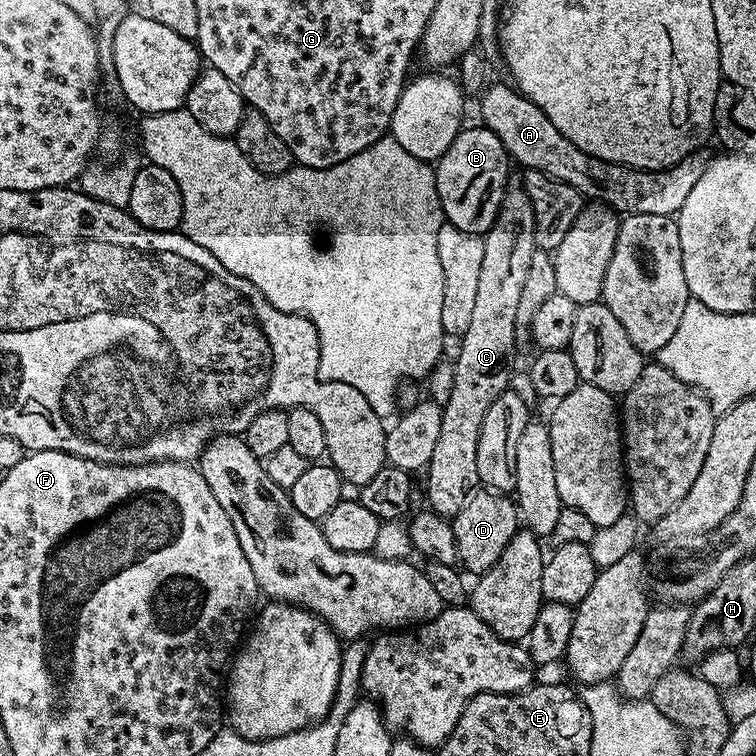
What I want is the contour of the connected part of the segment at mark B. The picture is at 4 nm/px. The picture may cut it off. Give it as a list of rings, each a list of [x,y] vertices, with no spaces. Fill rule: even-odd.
[[[477,126],[460,131],[434,164],[436,189],[445,221],[458,226],[458,230],[477,234],[488,232],[498,214],[504,189],[508,186],[508,164],[508,151],[490,129]]]

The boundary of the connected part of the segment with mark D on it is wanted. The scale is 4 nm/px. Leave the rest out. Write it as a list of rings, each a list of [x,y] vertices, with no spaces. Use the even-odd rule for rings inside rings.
[[[476,490],[469,495],[462,510],[451,517],[451,522],[457,561],[465,573],[479,574],[490,570],[490,566],[494,566],[494,562],[502,558],[502,550],[506,550],[510,538],[514,538],[518,530],[518,509],[515,499],[507,495],[491,490]]]

